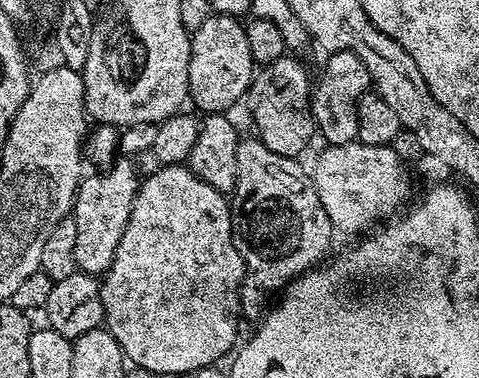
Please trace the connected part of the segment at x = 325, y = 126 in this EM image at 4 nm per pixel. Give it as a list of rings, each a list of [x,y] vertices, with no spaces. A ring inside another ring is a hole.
[[[349,49],[326,56],[325,70],[321,78],[316,78],[315,88],[311,93],[311,108],[316,132],[325,140],[326,146],[346,145],[357,140],[359,115],[357,108],[364,93],[370,92],[369,72],[364,63]]]

